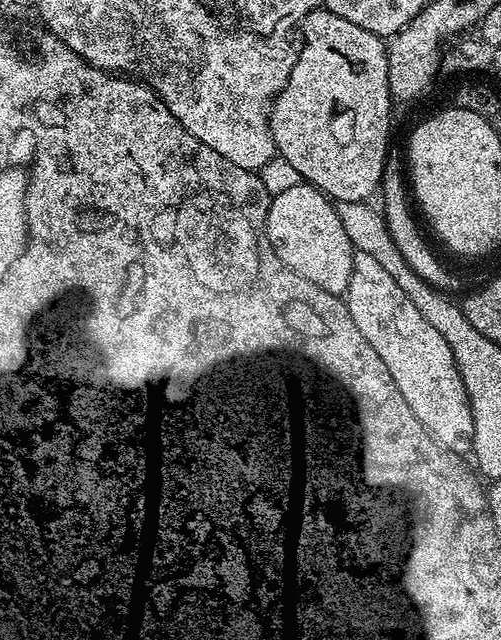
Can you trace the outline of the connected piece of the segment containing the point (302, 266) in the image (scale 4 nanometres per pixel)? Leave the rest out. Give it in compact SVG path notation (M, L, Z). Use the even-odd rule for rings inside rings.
M301 182L271 197L268 214L264 217L264 231L268 233L268 241L276 257L294 274L302 274L306 282L314 282L322 290L343 297L350 286L350 270L352 269L352 253L354 251L350 238L346 238L346 230L342 230L342 220L336 213L336 204L329 200L320 189L313 184Z

